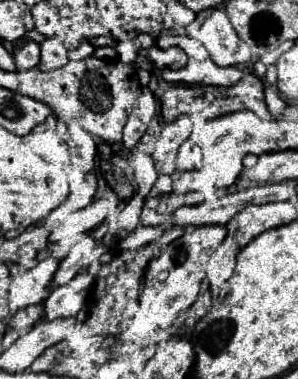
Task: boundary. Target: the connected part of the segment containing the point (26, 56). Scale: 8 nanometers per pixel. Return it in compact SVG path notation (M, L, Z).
M28 40L16 54L16 64L20 70L36 68L38 60L40 60L40 46L34 40Z

